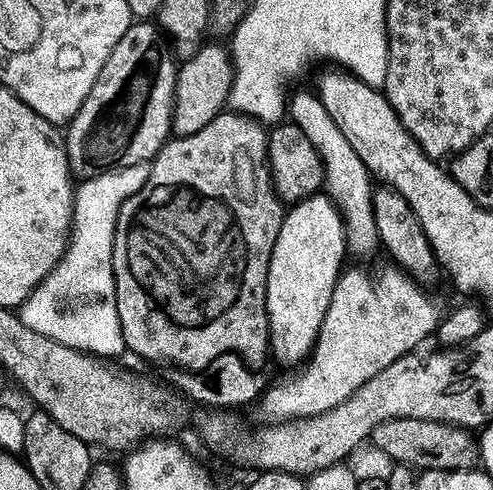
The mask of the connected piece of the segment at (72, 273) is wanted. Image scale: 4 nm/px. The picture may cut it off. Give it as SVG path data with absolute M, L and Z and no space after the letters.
M140 162L137 166L114 168L103 174L97 174L94 178L84 179L76 187L73 199L73 225L66 252L56 268L41 281L41 285L19 307L20 320L23 324L27 324L27 328L59 344L67 344L71 348L83 350L86 354L106 360L116 359L116 354L125 350L125 337L117 315L117 293L113 275L113 237L122 204L135 192L139 192L139 188L143 188L149 175L149 168L149 162Z

